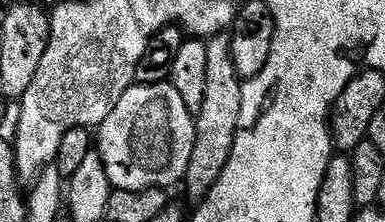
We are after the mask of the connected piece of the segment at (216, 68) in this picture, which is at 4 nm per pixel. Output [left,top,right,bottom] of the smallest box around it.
[184,33,243,200]

